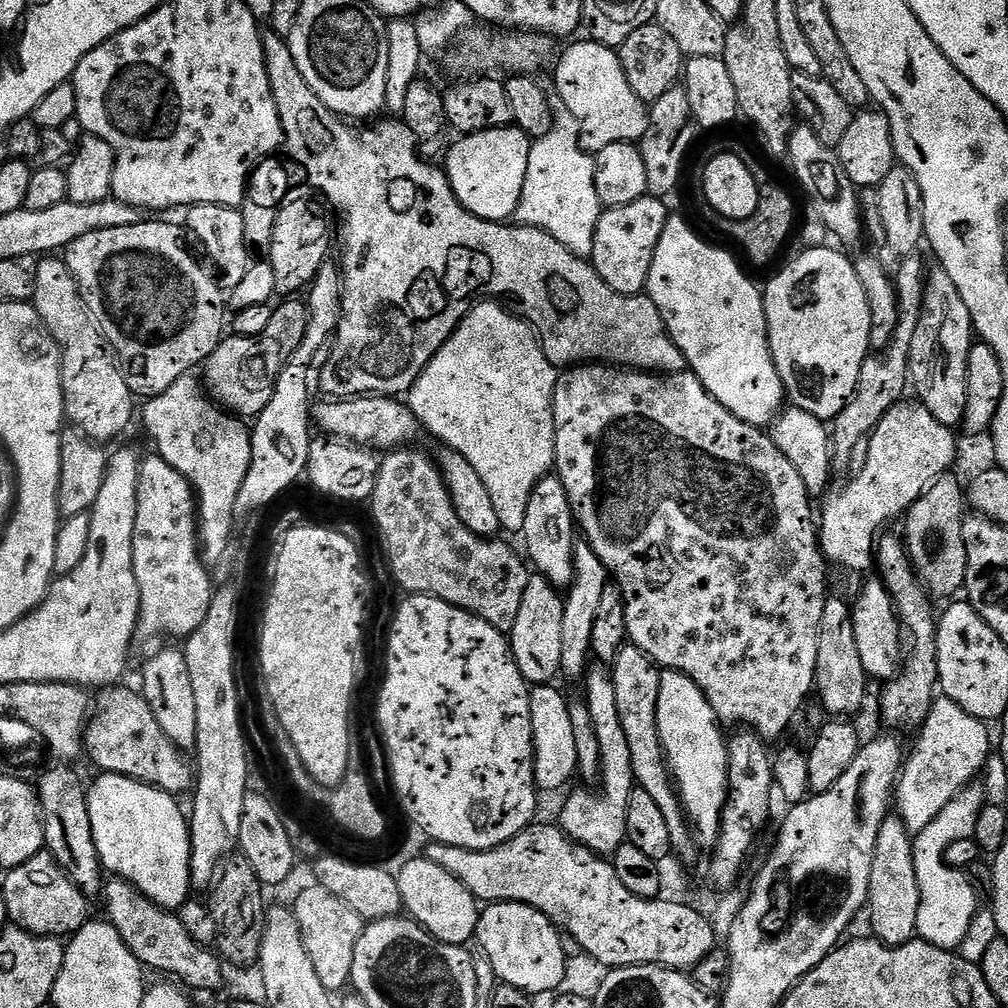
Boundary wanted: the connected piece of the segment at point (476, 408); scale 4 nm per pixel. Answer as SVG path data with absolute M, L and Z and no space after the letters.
M481 302L456 327L452 337L438 350L416 385L406 394L406 403L425 429L444 443L445 449L458 455L478 473L486 485L486 494L494 502L498 522L506 533L522 533L527 503L541 479L553 471L556 463L556 431L552 417L552 399L558 379L557 368L549 362L540 337L519 315L499 308L496 302Z

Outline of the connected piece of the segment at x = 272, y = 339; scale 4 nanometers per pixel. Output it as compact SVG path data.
M303 303L284 304L280 309L275 309L274 326L268 329L267 339L263 342L256 338L241 338L235 334L221 339L220 345L216 347L214 354L210 354L202 368L202 380L208 395L225 412L237 418L259 416L262 410L266 410L274 394L280 371L294 354L298 342L302 342L307 321Z

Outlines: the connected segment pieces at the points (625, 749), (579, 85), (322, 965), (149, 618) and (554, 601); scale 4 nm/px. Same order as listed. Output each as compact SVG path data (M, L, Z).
M604 666L589 667L587 684L586 699L590 710L590 722L594 726L594 734L598 734L600 792L587 792L584 788L578 789L577 792L569 791L568 801L560 812L558 827L575 844L583 844L597 856L608 858L628 839L626 810L630 806L630 794L633 788L637 787L637 782L634 778L634 766L630 766L630 749L626 742L626 734L618 718L618 702L614 698L614 682L609 669Z
M584 38L581 44L570 45L556 64L556 92L560 95L559 103L564 104L566 110L570 110L580 131L580 144L589 154L606 150L606 146L614 146L614 142L638 142L646 134L649 105L640 101L634 90L630 90L630 82L626 82L626 74L622 70L617 49L607 48L591 38Z
M311 886L294 903L298 930L302 934L302 942L306 946L306 954L310 954L310 962L314 962L314 970L318 974L318 982L328 992L339 993L339 988L348 988L352 979L354 966L354 950L358 946L358 938L363 934L366 921L350 906L346 906L330 890L319 886Z
M159 454L144 456L140 465L140 477L138 478L138 518L134 522L134 578L138 584L138 594L140 595L140 617L136 623L136 640L164 640L167 636L181 636L187 638L202 626L206 614L212 605L214 595L214 583L208 578L209 569L206 567L200 550L200 533L198 531L198 505L192 488L188 485L188 480L180 476L172 469Z
M539 574L529 575L526 594L522 594L522 606L518 619L510 633L512 657L529 686L548 686L555 676L561 675L562 666L562 614L564 596Z

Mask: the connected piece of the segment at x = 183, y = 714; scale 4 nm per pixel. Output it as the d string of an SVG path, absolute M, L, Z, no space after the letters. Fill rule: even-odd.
M164 648L157 656L152 656L144 664L144 688L142 695L150 706L162 734L173 747L179 750L195 749L198 734L198 710L194 703L194 685L190 683L190 670L186 666L183 651L177 648Z

